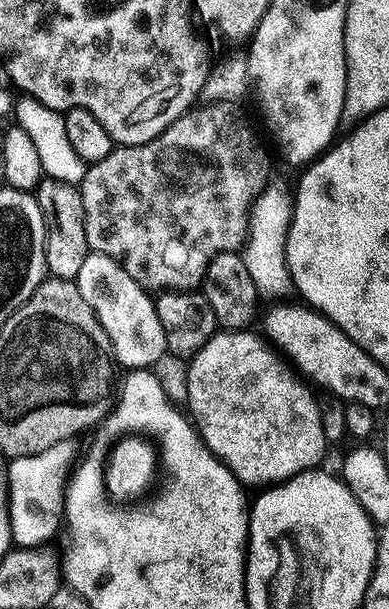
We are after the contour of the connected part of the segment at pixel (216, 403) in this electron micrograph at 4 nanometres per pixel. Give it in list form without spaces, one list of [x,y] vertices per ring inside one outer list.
[[[216,332],[200,350],[190,356],[187,362],[186,409],[199,435],[203,437],[203,443],[226,464],[235,479],[247,488],[266,488],[284,482],[302,470],[316,469],[329,447],[325,440],[323,410],[315,403],[309,390],[311,388],[302,381],[297,382],[283,370],[280,359],[261,338],[259,340],[251,333]]]

